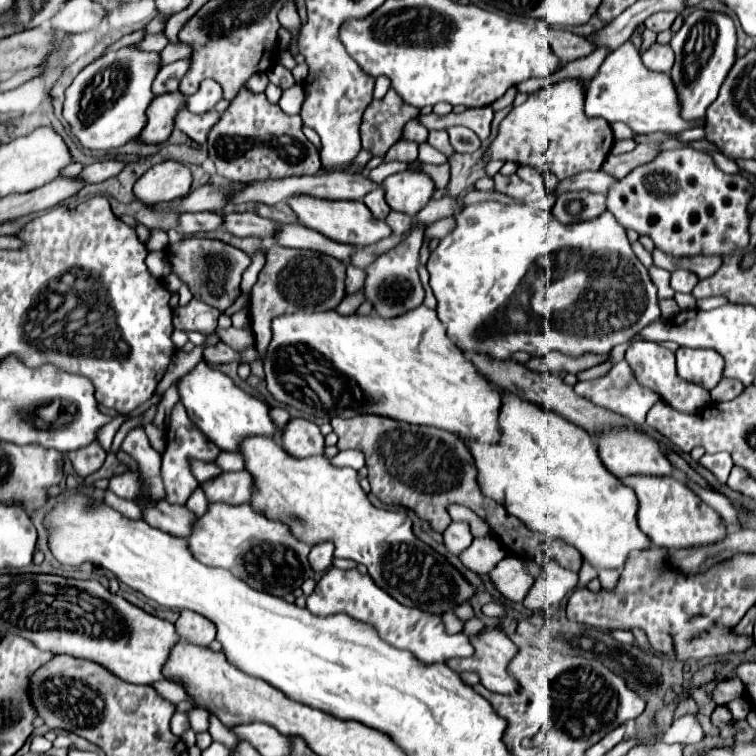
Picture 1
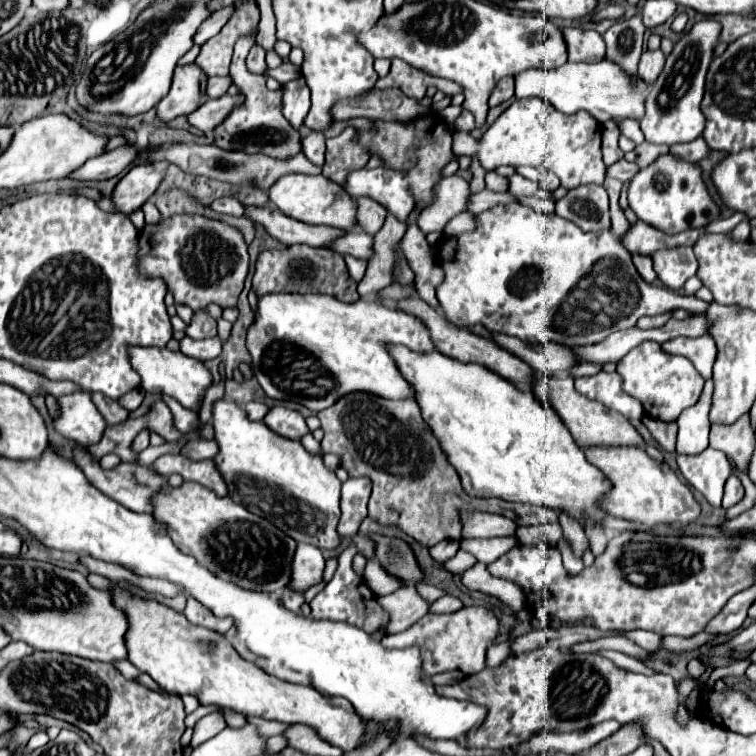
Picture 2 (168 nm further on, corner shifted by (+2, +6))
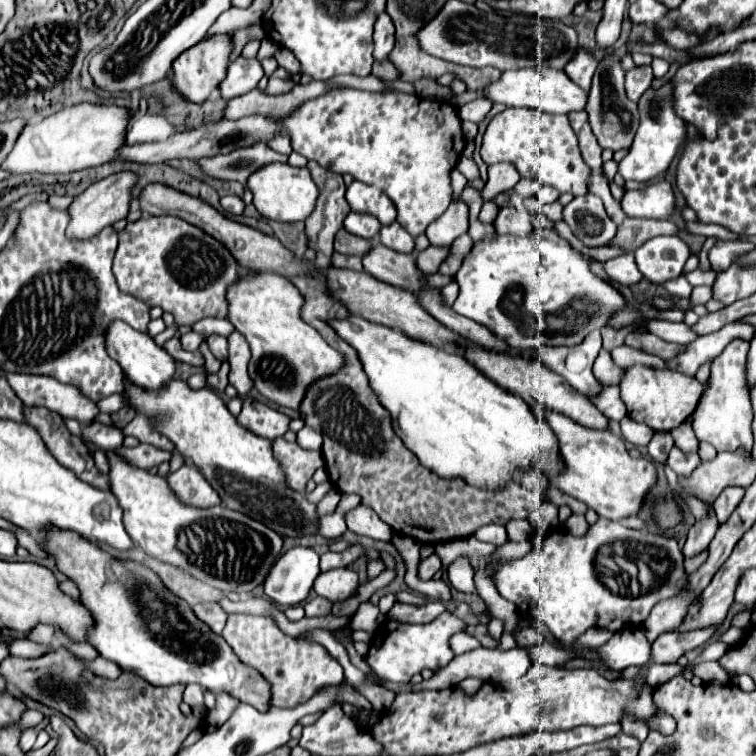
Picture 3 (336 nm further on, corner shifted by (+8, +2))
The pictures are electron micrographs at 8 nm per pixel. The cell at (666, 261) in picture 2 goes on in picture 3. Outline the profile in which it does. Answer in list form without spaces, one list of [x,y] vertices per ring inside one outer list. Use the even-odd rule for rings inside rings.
[[[661,235],[645,241],[645,245],[637,247],[633,255],[645,279],[651,283],[663,283],[681,275],[691,251],[687,243],[681,241],[681,237]]]

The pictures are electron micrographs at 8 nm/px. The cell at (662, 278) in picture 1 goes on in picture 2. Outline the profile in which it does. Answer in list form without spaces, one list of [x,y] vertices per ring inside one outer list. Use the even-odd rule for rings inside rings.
[[[633,255],[633,263],[637,267],[637,271],[641,273],[641,277],[647,281],[647,283],[653,283],[657,277],[655,277],[655,271],[653,271],[653,263],[651,263],[651,257],[645,257],[645,255]]]

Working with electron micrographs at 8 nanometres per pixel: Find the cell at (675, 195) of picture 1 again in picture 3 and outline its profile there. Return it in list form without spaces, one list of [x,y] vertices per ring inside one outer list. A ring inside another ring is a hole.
[[[657,181],[649,187],[625,191],[621,209],[631,217],[667,219],[673,213],[673,191],[667,181]]]

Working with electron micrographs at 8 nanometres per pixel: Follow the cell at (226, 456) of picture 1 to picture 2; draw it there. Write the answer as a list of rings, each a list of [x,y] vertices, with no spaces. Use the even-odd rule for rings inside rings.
[[[193,439],[185,447],[185,457],[194,461],[213,459],[217,453],[217,443],[215,441],[205,441],[205,439]]]

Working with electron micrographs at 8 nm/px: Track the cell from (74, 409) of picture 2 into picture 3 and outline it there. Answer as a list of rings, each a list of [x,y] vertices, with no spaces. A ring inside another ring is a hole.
[[[91,423],[83,427],[83,437],[91,443],[95,443],[103,451],[113,451],[119,449],[123,443],[123,433],[121,429],[113,425],[101,425],[101,423]]]

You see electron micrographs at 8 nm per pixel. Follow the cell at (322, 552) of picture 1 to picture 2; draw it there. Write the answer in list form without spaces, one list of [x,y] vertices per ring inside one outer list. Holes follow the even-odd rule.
[[[299,543],[293,563],[291,563],[291,579],[293,579],[293,589],[295,591],[305,591],[307,587],[321,583],[321,575],[325,569],[325,559],[319,547],[315,545],[307,545],[307,543]]]

